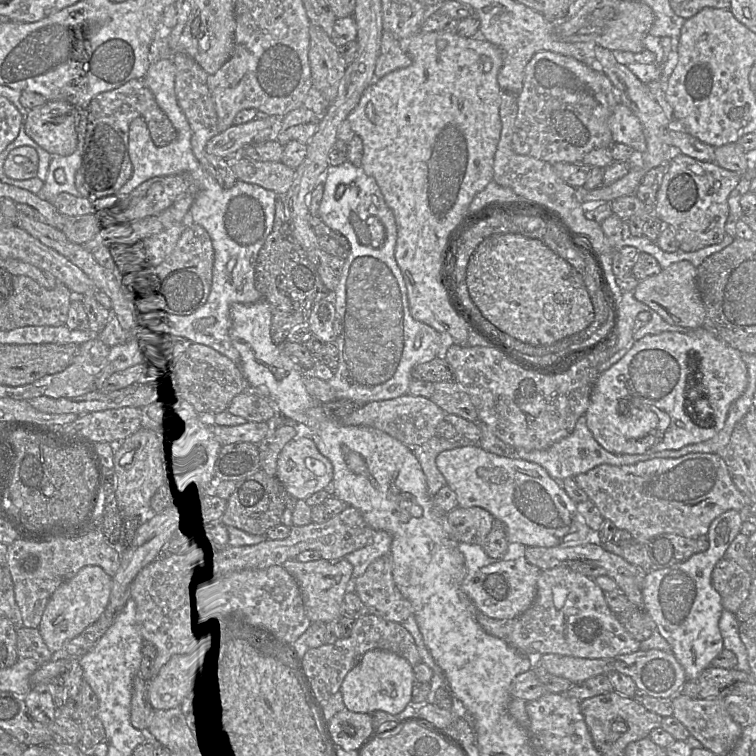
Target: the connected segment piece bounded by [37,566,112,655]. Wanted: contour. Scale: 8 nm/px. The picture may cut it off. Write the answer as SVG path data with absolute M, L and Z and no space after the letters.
M86 566L56 588L47 602L37 627L42 640L53 655L59 655L62 647L96 622L106 609L112 587L112 577L98 566Z

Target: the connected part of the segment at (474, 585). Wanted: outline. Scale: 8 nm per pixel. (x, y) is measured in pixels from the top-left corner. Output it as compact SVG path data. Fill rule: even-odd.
M524 557L515 560L498 559L480 568L474 575L466 575L463 591L476 610L490 618L514 620L526 611L537 595L537 581L541 570Z

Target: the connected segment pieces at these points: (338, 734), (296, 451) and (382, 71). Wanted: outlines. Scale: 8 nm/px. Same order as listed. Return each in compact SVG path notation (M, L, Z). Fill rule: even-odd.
M345 709L332 717L329 727L339 748L357 752L372 735L372 718L370 714Z
M298 436L288 442L277 460L276 478L286 493L297 500L330 489L333 466L308 436Z
M384 30L374 71L374 80L380 79L394 70L408 67L411 63L412 60L405 51L404 42Z

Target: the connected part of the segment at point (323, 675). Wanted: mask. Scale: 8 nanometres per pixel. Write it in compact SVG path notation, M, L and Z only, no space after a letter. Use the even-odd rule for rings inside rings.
M367 614L355 621L348 638L338 639L334 644L323 644L309 648L302 659L303 669L310 680L312 689L320 702L327 702L340 691L342 682L350 670L371 650L382 649L404 657L411 666L422 662L413 636L397 622L385 620L374 614Z

